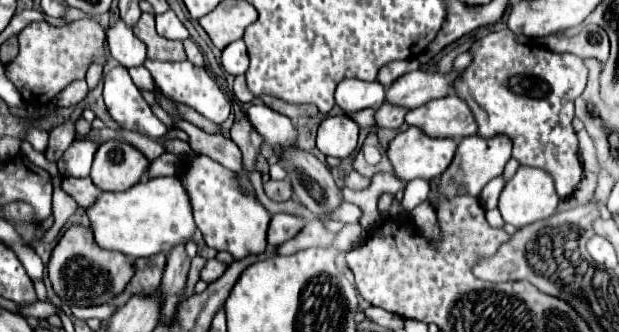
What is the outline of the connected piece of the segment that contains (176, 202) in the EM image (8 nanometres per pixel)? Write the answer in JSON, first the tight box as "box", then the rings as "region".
{"box":[86,176,196,258],"region":[[[176,176],[150,178],[126,192],[102,192],[86,210],[94,240],[104,250],[116,250],[132,258],[146,258],[158,252],[170,252],[176,244],[192,240],[196,230],[190,200]]]}

